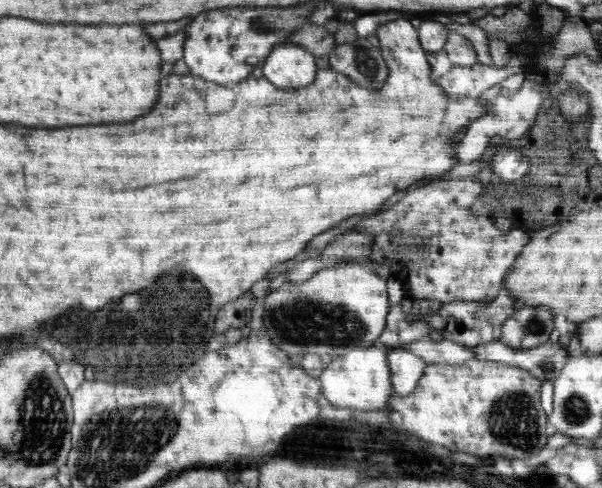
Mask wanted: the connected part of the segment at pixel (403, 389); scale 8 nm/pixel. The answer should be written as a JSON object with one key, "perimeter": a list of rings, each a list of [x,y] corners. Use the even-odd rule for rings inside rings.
{"perimeter":[[[406,347],[392,348],[387,353],[394,393],[405,396],[416,389],[427,362],[408,351]]]}

